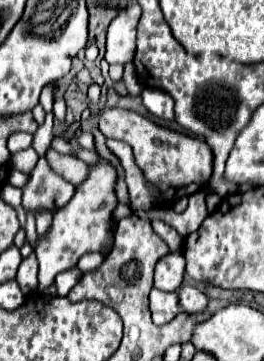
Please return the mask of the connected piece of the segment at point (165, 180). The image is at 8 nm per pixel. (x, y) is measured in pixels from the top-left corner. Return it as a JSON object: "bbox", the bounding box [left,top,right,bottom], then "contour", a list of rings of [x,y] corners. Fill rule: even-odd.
{"bbox":[98,109,212,205],"contour":[[[128,109],[102,111],[98,125],[100,125],[100,131],[104,133],[104,137],[124,141],[132,147],[134,163],[142,171],[146,183],[152,185],[154,193],[160,193],[160,197],[164,199],[162,203],[166,203],[166,205],[172,203],[172,195],[168,195],[170,189],[184,189],[190,185],[190,193],[194,193],[194,191],[200,191],[212,175],[212,151],[198,137],[176,133],[166,127],[162,129],[160,125],[156,125],[156,123],[148,121],[146,117],[142,117],[134,111],[128,111]]]}

